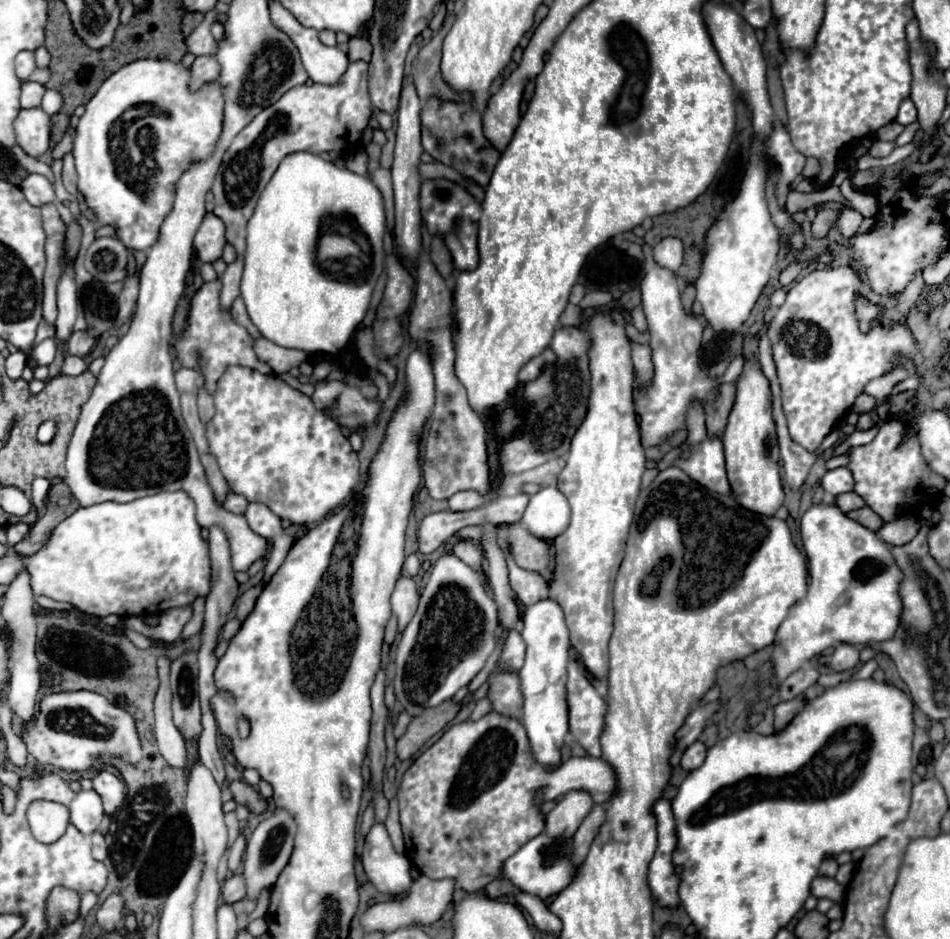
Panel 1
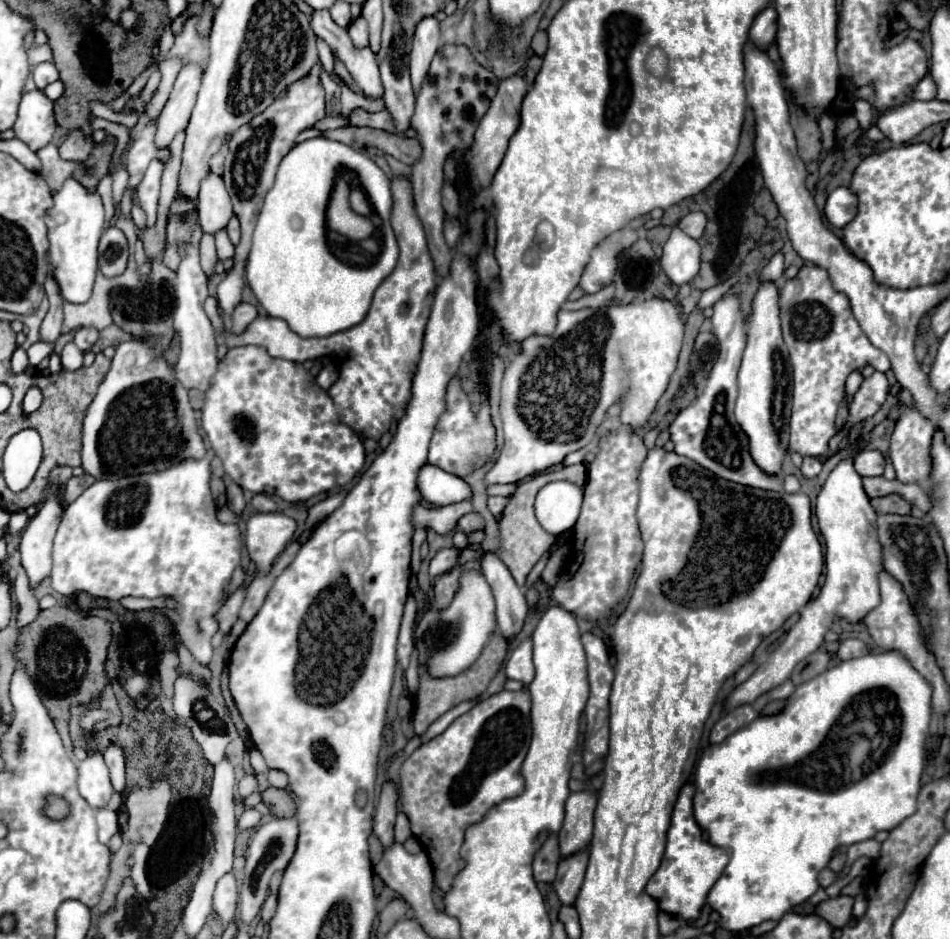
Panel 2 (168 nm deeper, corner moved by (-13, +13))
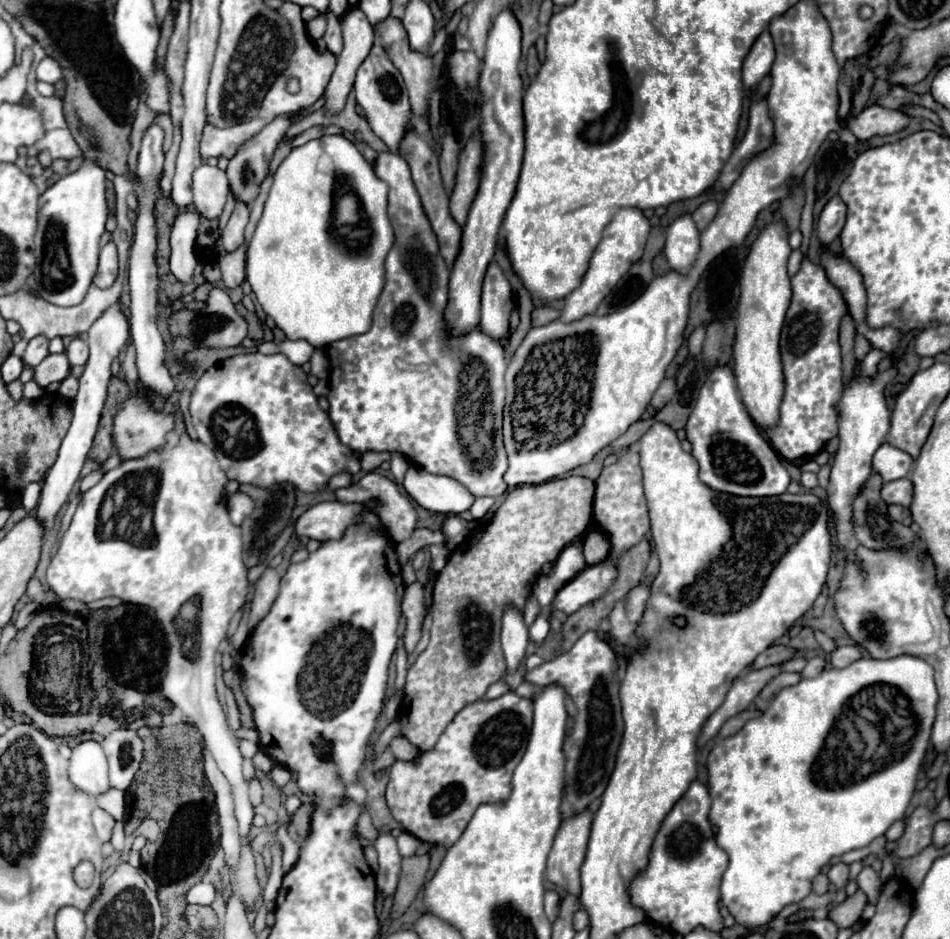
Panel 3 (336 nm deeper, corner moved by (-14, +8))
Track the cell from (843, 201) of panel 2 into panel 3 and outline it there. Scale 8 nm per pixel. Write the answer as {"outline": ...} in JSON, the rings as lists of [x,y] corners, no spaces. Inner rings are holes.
{"outline":[[[837,196],[831,198],[827,202],[827,206],[823,208],[823,212],[819,216],[819,222],[817,222],[817,238],[819,238],[823,248],[827,248],[839,236],[845,216],[847,216],[845,204]]]}

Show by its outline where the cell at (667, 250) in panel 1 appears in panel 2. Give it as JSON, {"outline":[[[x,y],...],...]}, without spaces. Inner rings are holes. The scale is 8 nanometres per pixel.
{"outline":[[[688,213],[684,219],[680,219],[678,229],[686,231],[686,235],[690,235],[692,239],[700,239],[706,227],[706,217],[704,213]]]}

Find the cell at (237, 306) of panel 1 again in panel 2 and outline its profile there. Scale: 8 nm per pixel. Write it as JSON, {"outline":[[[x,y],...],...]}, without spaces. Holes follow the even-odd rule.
{"outline":[[[240,303],[232,315],[232,333],[240,335],[242,331],[246,331],[246,327],[256,319],[256,315],[258,309],[252,303]]]}

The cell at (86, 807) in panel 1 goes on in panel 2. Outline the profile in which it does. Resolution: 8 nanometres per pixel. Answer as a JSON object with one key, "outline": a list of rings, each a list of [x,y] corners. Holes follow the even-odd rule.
{"outline":[[[100,753],[88,755],[88,759],[78,763],[78,791],[94,809],[108,805],[114,789]]]}

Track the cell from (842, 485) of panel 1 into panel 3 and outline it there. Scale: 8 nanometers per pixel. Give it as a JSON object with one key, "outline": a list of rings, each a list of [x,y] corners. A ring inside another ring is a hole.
{"outline":[[[883,444],[873,456],[873,472],[879,472],[885,482],[905,478],[911,466],[913,466],[911,456],[907,456],[907,452],[891,444]]]}

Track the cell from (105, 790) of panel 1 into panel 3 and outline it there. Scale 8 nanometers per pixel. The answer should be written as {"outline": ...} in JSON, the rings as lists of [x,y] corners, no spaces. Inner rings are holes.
{"outline":[[[119,728],[107,734],[101,746],[109,760],[109,784],[127,790],[143,758],[143,740],[137,736],[135,728]]]}

